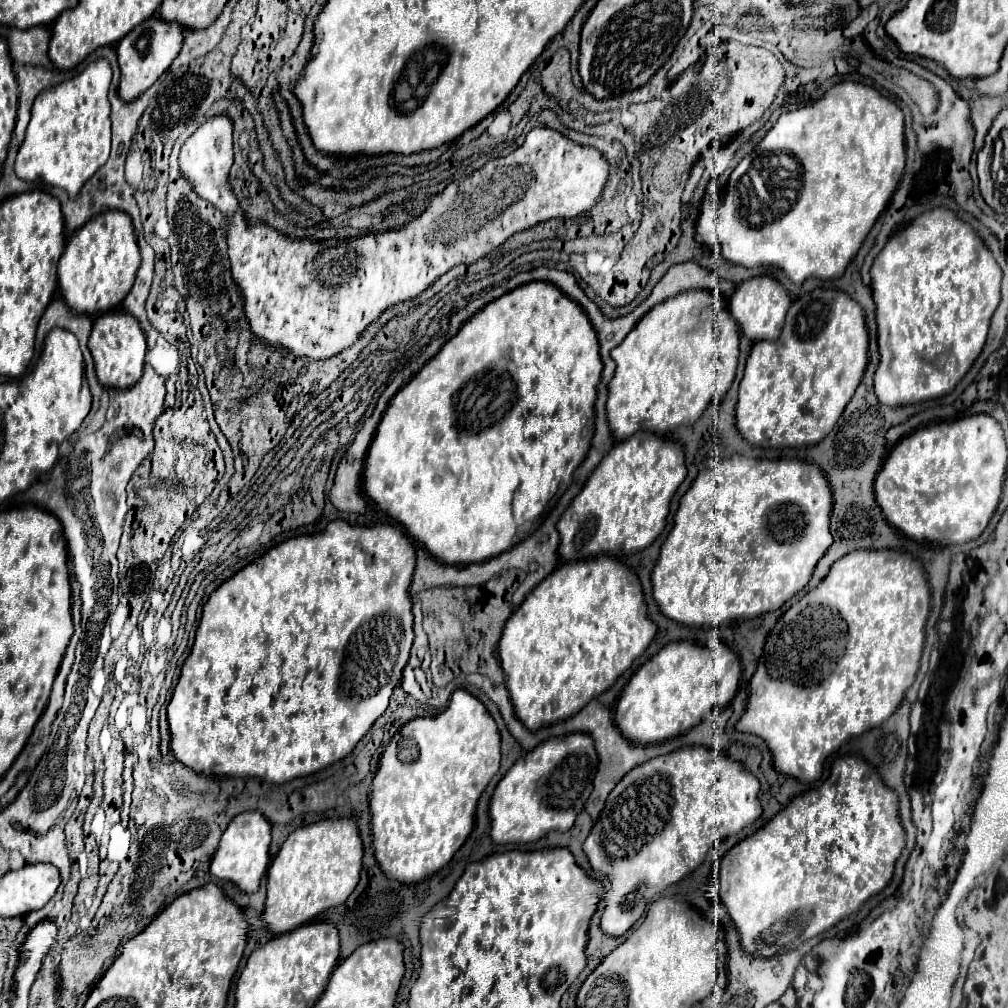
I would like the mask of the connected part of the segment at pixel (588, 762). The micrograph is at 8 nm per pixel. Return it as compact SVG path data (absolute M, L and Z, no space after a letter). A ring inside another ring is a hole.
M586 733L552 737L524 753L496 785L490 799L490 837L494 843L532 843L548 831L568 831L584 809L598 765L594 741Z

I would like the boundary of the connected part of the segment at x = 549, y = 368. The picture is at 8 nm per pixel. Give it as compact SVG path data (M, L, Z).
M532 281L504 293L504 297L498 297L474 313L460 327L460 331L450 341L446 341L444 347L392 397L376 429L368 457L364 459L362 493L374 501L384 515L400 521L406 531L428 549L432 557L440 559L440 563L482 563L494 555L500 555L502 551L526 539L530 535L530 531L524 529L526 521L538 519L554 503L556 495L560 497L572 483L572 473L584 461L594 435L594 401L600 373L602 363L596 331L576 301L568 299L556 285L546 281Z

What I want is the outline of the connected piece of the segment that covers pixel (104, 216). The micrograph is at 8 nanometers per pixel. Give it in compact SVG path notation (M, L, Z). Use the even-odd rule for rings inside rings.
M104 211L80 227L68 241L58 261L60 293L72 313L98 315L110 311L120 305L132 289L138 267L140 251L132 219L124 211Z

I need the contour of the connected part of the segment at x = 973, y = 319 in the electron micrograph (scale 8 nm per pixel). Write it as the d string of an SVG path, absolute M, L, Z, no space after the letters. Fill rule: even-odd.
M944 207L918 215L902 231L894 233L872 265L872 299L876 303L880 363L874 375L874 391L880 403L900 407L922 397L944 397L972 367L980 355L990 319L1000 303L1002 271L972 227Z

